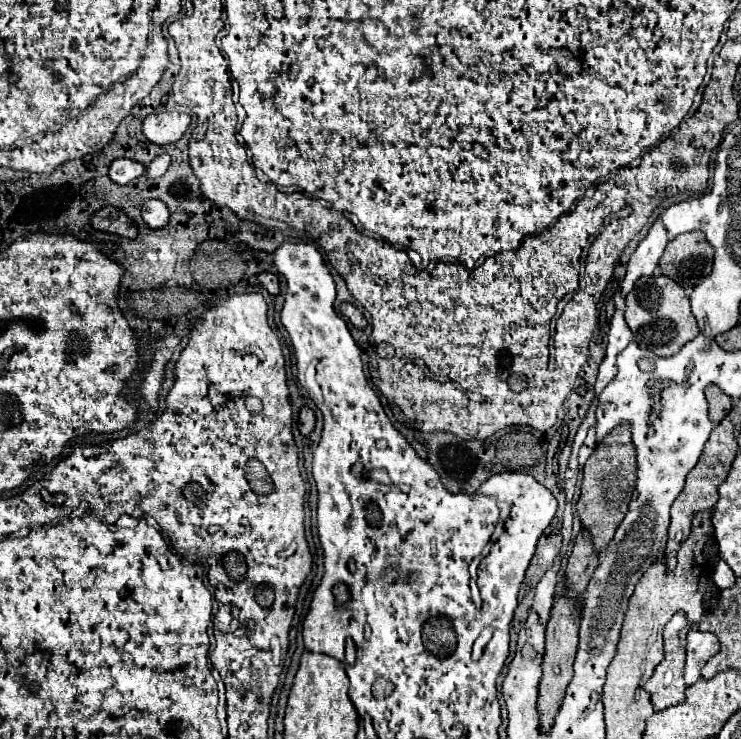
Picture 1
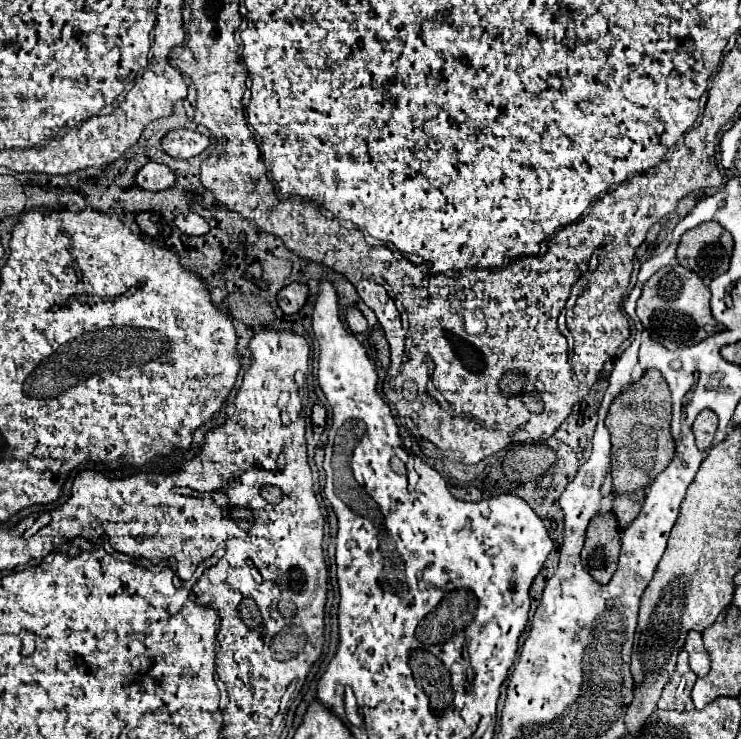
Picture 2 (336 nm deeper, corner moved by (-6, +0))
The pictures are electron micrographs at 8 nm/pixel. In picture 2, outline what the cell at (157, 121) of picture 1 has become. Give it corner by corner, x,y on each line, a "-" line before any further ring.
178,128
164,136
162,150
168,152
176,160
188,160
198,154
202,154
210,146
210,138
204,134
198,134
194,130

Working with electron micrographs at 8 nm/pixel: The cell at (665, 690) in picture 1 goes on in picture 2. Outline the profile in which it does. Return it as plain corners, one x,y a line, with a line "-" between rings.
682,650
678,654
676,670
674,670
670,682
662,690
662,696
658,700
658,708
684,712
684,706
690,700
690,692
694,688
694,682
696,682
696,674
688,668
688,654

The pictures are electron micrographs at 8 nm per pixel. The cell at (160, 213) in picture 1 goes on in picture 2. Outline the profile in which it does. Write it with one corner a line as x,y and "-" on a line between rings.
192,212
190,214
178,214
176,226
188,236
204,236
210,230
208,222
200,214
192,214

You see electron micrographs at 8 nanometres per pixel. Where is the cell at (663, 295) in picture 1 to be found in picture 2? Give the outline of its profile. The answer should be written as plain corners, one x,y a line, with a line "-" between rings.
666,266
662,270
658,270
646,284
642,290
642,296
638,300
636,306
636,314
640,318
640,322
644,324
644,328
650,332
650,336
654,340
658,340
662,346
676,350
676,348
686,348
692,344
702,342
708,334
704,330
706,324
716,324
712,312
710,312
710,290
708,286
704,286
702,278
698,274
694,274
692,270
684,268
684,266

